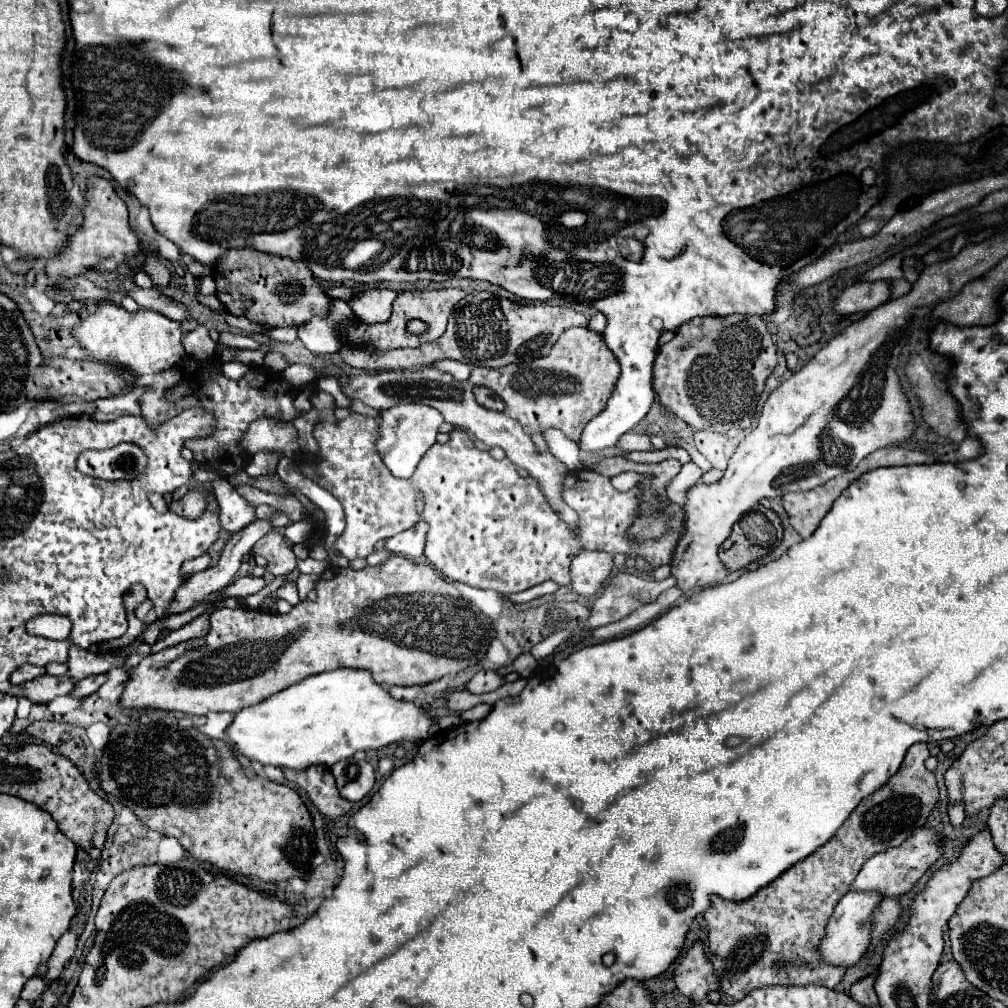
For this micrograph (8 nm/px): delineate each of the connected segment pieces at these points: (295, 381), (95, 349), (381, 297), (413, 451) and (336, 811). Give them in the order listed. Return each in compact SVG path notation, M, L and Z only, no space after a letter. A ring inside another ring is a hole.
M292 364L286 370L280 372L280 376L294 388L306 386L308 382L312 382L316 378L316 370L310 366L302 366L302 364Z
M98 302L96 312L92 312L72 332L82 348L90 352L90 358L100 362L116 362L126 366L136 376L152 376L170 370L184 358L180 324L152 310L128 312L116 302Z
M372 288L372 290L356 290L348 300L354 316L362 322L386 322L390 318L392 302L398 298L396 290L388 288Z
M400 404L392 406L388 410L382 410L378 414L378 440L376 450L388 470L398 478L410 478L420 462L420 458L426 454L430 446L436 444L438 428L444 422L442 414L434 410L432 406L412 406L412 404Z
M310 766L306 770L282 770L286 780L308 792L312 804L328 818L340 818L350 812L352 802L342 798L328 766Z

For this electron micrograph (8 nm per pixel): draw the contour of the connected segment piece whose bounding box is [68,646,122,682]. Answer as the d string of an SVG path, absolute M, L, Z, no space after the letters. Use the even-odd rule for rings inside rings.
M72 648L70 650L70 658L68 658L68 668L70 668L70 676L80 682L82 678L90 676L90 674L106 674L112 668L122 666L122 658L112 656L112 654L96 654L92 650L80 650L80 648Z

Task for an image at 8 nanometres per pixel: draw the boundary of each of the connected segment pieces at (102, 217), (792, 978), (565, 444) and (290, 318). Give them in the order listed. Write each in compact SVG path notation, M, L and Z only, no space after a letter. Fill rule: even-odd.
M90 178L84 206L84 226L72 232L70 246L60 254L60 258L52 258L46 262L46 276L52 284L60 284L64 278L82 276L84 270L96 270L98 274L114 272L118 266L128 266L128 260L142 254L140 242L128 224L126 204L116 196L112 184L104 178Z
M914 744L900 770L874 794L864 798L842 824L842 828L816 852L792 864L774 882L760 888L744 902L728 902L720 896L710 898L710 908L704 912L708 922L708 940L714 972L720 978L720 990L732 1000L742 1000L756 988L764 986L826 986L834 988L844 968L822 964L816 956L824 922L832 914L836 902L848 892L860 868L868 858L888 848L900 846L910 838L912 830L926 824L930 810L938 802L936 778L926 770L924 760L930 756L928 744ZM778 960L808 962L810 966L792 966L790 970L774 968Z
M548 430L548 432L544 432L544 438L550 446L550 452L556 454L556 458L564 460L570 470L580 470L582 468L582 462L578 458L580 448L578 448L576 442L564 438L564 434L560 434L560 430Z
M234 248L214 264L212 272L220 302L234 316L246 316L248 320L270 328L304 326L312 316L328 316L326 308L332 300L322 292L318 280L302 262L268 256L254 248Z

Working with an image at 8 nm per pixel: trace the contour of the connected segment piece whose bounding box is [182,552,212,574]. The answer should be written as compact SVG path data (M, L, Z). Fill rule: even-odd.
M204 552L202 556L198 556L198 558L190 560L190 562L186 562L186 564L182 566L182 572L184 572L184 574L192 574L192 572L200 572L200 570L208 568L210 564L212 564L212 556L210 556L208 552Z

